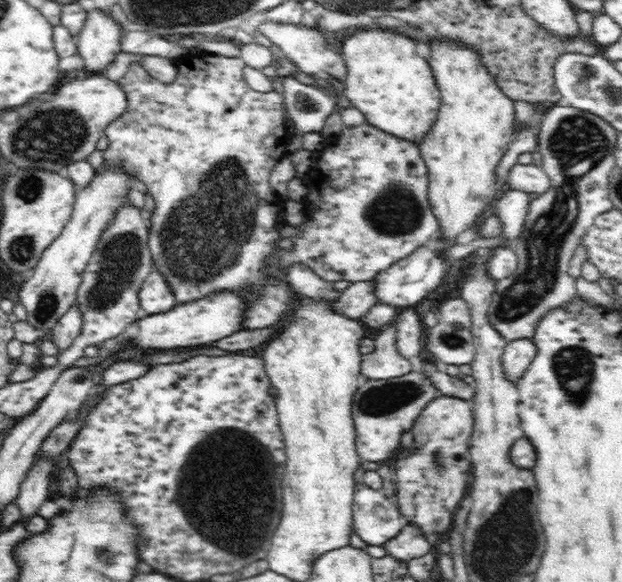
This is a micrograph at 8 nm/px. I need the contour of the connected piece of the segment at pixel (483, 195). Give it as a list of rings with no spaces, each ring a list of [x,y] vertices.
[[[435,41],[431,45],[431,57],[427,57],[431,63],[431,69],[441,94],[441,106],[425,137],[418,143],[421,155],[428,167],[428,200],[433,213],[440,224],[440,237],[455,241],[460,233],[469,229],[475,222],[479,222],[491,212],[491,205],[499,192],[500,185],[495,178],[495,169],[499,161],[504,157],[509,145],[517,139],[515,135],[515,103],[509,99],[494,76],[484,66],[480,54],[473,47],[463,47],[455,43],[441,43]]]

